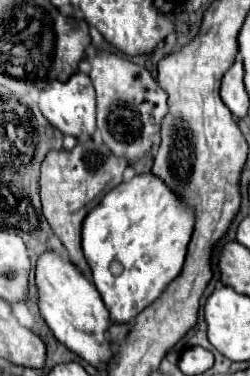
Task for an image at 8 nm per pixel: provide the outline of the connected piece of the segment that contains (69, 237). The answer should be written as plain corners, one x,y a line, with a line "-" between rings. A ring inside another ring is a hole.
91,138
87,142
77,142
73,150
51,150
41,164
41,202
43,214
53,228
53,232
61,238
63,246
69,252
69,260
79,266
79,270
91,278
91,270
81,250
81,224
87,212
97,204
93,202
105,186
127,168
127,160
117,158
105,144
95,144

